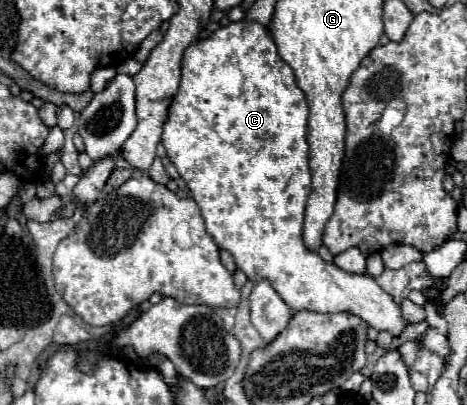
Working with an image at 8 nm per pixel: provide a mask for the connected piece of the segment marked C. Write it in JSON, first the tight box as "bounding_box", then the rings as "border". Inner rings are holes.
{"bounding_box":[161,20,407,336],"border":[[[241,20],[241,22],[231,22],[229,26],[223,26],[223,28],[215,30],[209,38],[197,40],[197,42],[193,42],[193,46],[189,46],[185,50],[185,58],[181,62],[181,82],[179,82],[179,90],[171,98],[171,106],[169,106],[169,114],[165,118],[161,142],[167,148],[169,160],[173,162],[173,166],[177,168],[177,172],[181,174],[181,178],[185,180],[187,188],[191,190],[193,200],[199,204],[201,216],[205,220],[207,234],[215,240],[215,244],[219,248],[227,250],[235,258],[237,268],[243,270],[251,282],[269,280],[271,286],[279,292],[279,296],[287,302],[287,306],[291,306],[293,310],[351,312],[351,314],[359,316],[361,320],[365,320],[375,330],[389,330],[393,336],[399,336],[403,332],[403,328],[407,326],[407,322],[401,316],[401,306],[379,284],[375,284],[375,280],[371,276],[367,276],[367,274],[363,274],[363,276],[347,274],[339,266],[325,262],[317,252],[309,252],[309,248],[303,244],[303,238],[301,238],[301,234],[303,234],[303,214],[305,214],[307,196],[311,192],[311,174],[309,174],[309,164],[307,164],[307,152],[309,152],[309,146],[307,146],[307,116],[309,116],[309,110],[307,110],[305,94],[297,86],[295,74],[293,74],[291,66],[279,58],[277,46],[275,46],[269,30],[265,26],[261,26],[259,22]]]}

